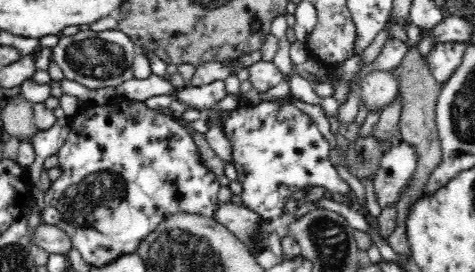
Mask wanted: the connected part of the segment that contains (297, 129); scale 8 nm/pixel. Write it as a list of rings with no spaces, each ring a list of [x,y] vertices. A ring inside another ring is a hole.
[[[281,98],[270,102],[261,102],[254,108],[249,108],[249,104],[245,109],[237,109],[237,111],[224,112],[223,120],[225,120],[225,135],[231,140],[233,148],[233,164],[238,173],[238,181],[243,187],[241,197],[244,205],[249,209],[255,210],[265,220],[275,220],[282,214],[282,207],[289,199],[293,192],[297,189],[311,185],[312,187],[323,187],[329,193],[341,195],[345,197],[345,205],[349,209],[355,209],[355,213],[359,213],[364,217],[365,221],[379,230],[378,217],[371,214],[369,210],[363,208],[363,204],[359,201],[359,197],[353,192],[353,189],[339,176],[337,168],[328,160],[329,140],[327,140],[317,128],[317,125],[301,112],[291,101]]]

